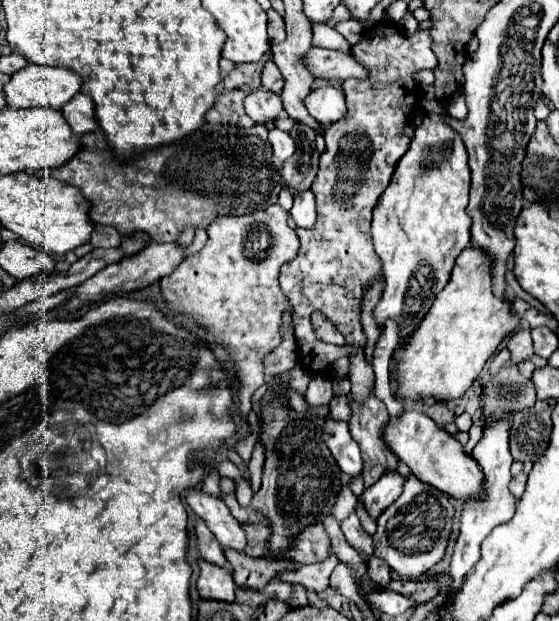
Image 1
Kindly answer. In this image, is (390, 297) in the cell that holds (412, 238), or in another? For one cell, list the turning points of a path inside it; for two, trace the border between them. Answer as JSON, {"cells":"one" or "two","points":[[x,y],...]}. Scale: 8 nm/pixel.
{"cells":"one","points":[[408,247]]}

